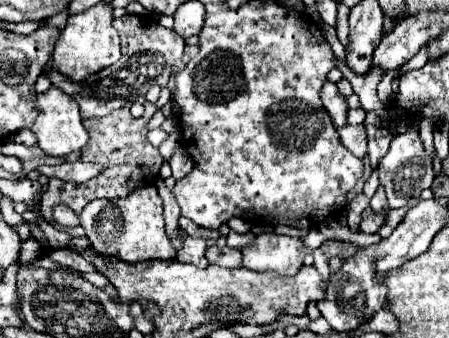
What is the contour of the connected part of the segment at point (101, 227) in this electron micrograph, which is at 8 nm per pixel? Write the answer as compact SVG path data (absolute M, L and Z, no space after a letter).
M145 186L133 190L121 200L93 200L77 216L67 206L57 206L53 210L53 220L61 226L83 226L93 248L101 254L115 256L125 262L145 262L145 260L173 260L175 248L165 232L163 204L155 186Z

